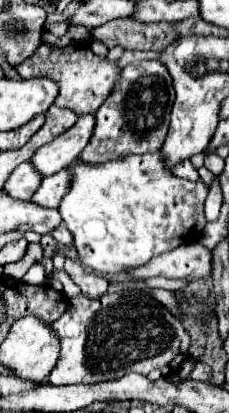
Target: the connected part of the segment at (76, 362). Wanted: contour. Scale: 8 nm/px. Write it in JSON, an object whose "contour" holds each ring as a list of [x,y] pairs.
{"contour":[[[111,290],[107,296],[99,300],[91,300],[85,294],[79,294],[71,298],[71,306],[59,320],[51,324],[51,330],[59,338],[61,348],[57,364],[49,374],[49,382],[53,386],[97,384],[121,378],[129,372],[139,372],[147,376],[155,368],[163,374],[171,374],[183,364],[183,360],[187,358],[187,350],[191,346],[191,336],[187,334],[183,324],[165,306],[161,306],[147,290]]]}

